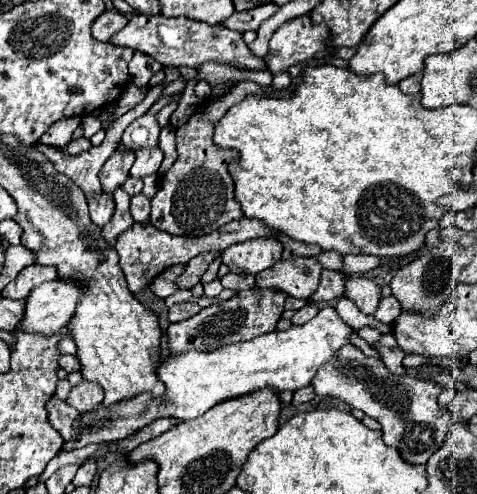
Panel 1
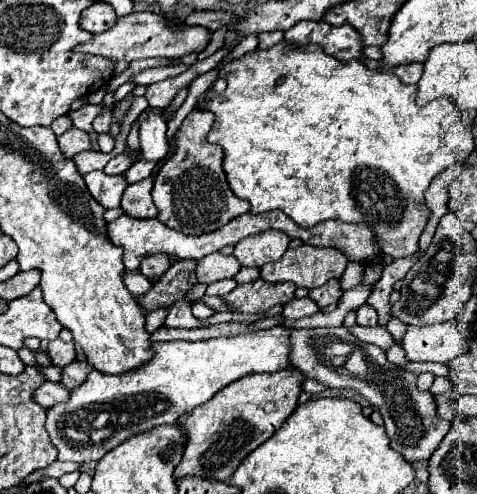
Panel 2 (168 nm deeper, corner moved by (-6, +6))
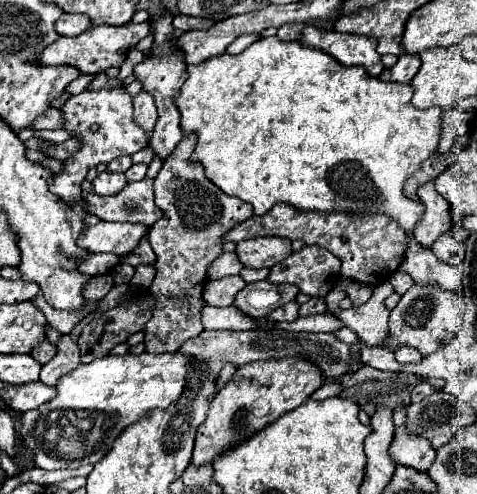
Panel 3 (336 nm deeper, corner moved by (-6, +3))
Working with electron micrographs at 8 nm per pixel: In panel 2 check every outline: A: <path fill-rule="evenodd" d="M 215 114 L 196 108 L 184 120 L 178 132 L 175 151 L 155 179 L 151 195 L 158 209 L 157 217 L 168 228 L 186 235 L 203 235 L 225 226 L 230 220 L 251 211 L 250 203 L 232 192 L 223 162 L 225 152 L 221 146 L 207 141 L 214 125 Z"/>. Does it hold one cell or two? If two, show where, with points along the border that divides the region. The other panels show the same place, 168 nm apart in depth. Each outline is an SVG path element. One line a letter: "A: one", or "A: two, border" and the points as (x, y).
A: one

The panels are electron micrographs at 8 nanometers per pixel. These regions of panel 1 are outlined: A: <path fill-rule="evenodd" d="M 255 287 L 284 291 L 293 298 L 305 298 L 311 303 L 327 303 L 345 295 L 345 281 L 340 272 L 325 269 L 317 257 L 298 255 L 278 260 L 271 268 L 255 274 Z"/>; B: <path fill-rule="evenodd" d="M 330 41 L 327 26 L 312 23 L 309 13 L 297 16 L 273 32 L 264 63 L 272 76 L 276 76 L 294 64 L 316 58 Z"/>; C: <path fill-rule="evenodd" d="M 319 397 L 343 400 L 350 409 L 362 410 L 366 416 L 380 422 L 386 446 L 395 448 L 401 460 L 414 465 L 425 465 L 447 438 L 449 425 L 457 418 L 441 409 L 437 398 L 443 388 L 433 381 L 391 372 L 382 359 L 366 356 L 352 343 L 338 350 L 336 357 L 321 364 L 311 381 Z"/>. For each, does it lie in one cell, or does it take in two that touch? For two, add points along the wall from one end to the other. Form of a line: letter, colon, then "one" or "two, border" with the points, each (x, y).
A: two, border (324, 268), (321, 272), (317, 288), (308, 299)
B: one
C: one

